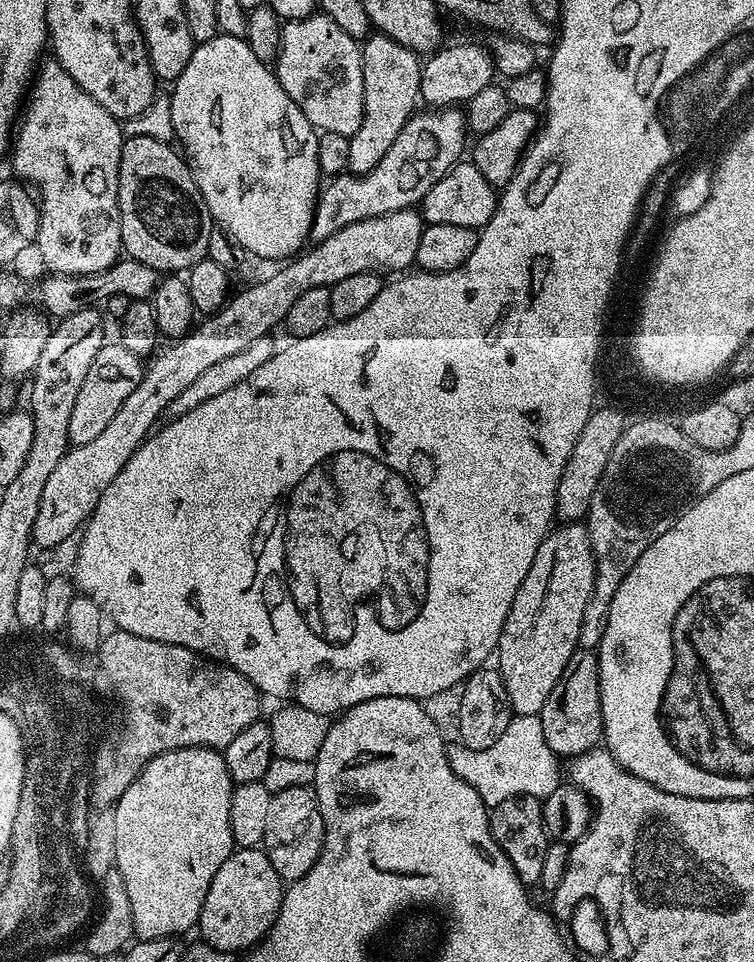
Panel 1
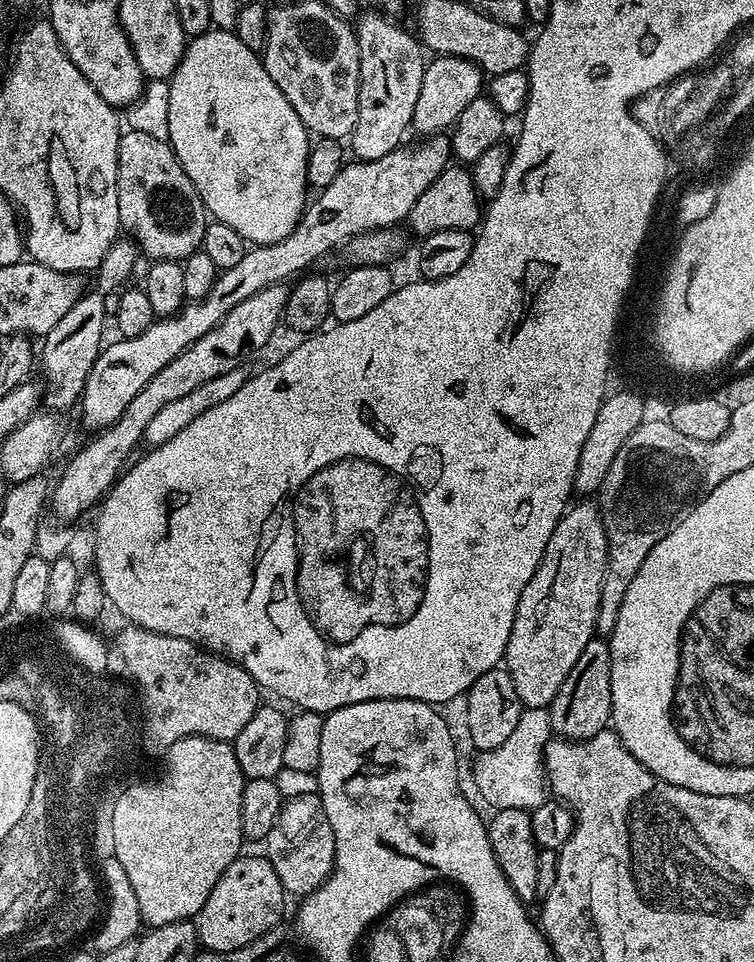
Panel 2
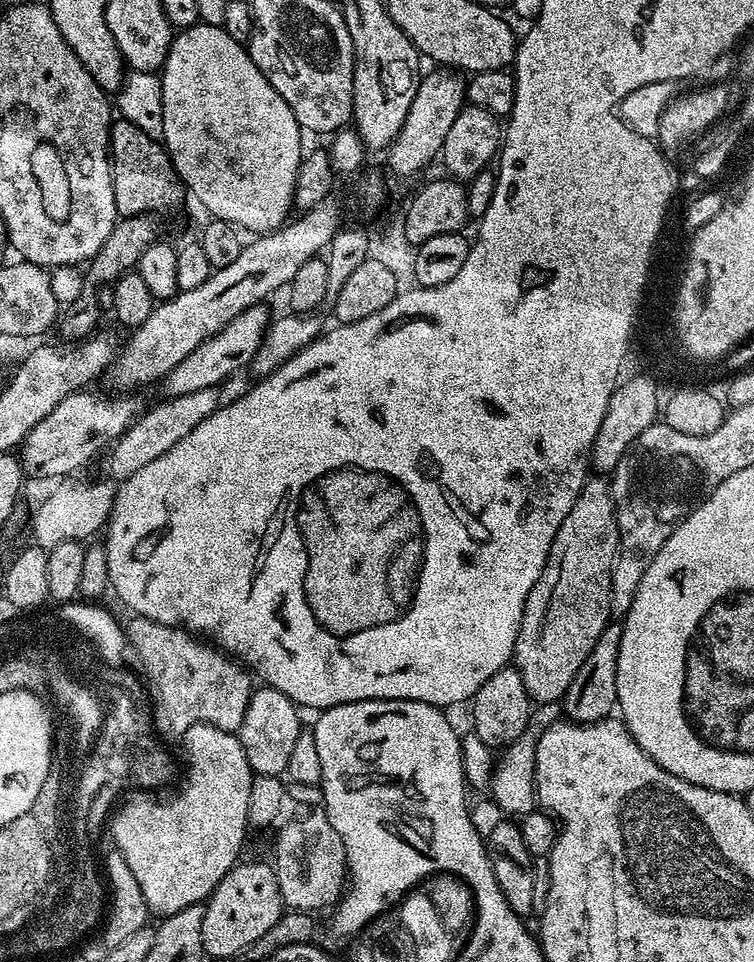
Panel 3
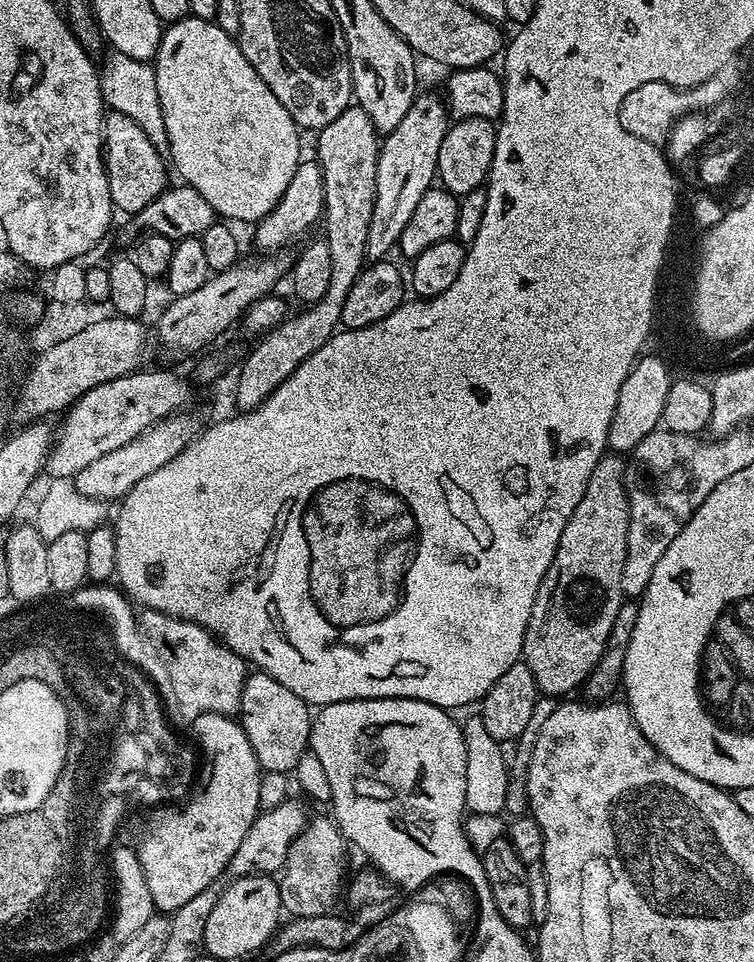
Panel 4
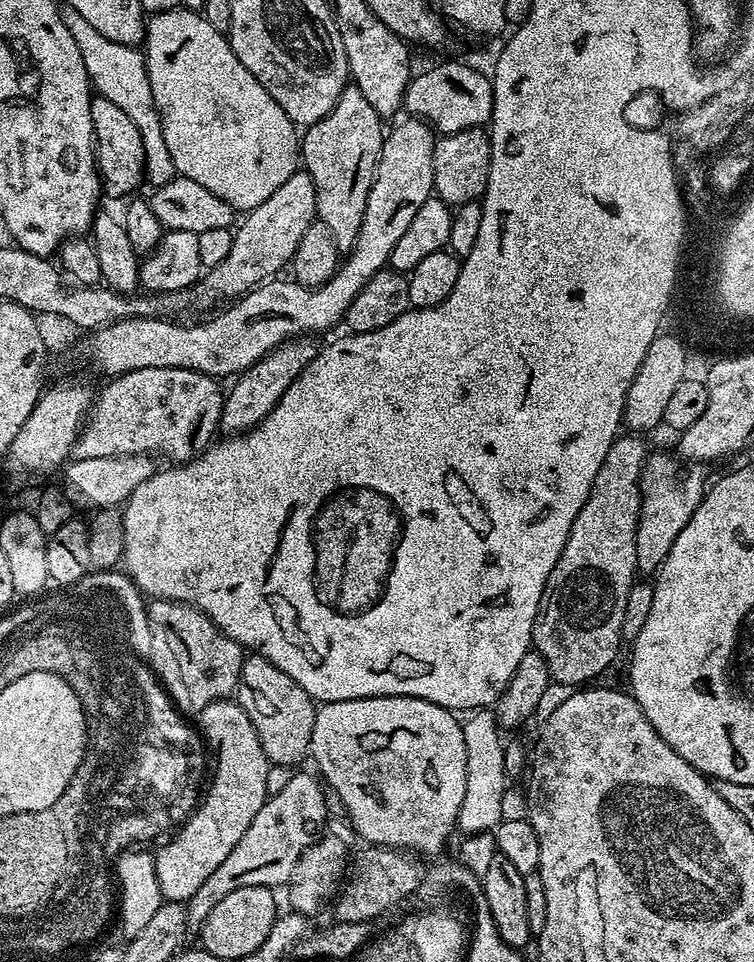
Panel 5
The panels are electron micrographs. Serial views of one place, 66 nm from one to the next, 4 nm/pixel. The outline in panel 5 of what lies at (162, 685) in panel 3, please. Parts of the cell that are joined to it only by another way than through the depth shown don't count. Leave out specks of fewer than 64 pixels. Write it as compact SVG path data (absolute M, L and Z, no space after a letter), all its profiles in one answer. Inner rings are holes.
M172 600L147 601L150 635L156 636L156 664L160 664L160 672L156 675L160 683L164 685L169 699L175 704L175 708L181 714L198 714L210 702L229 699L235 693L240 681L240 671L244 665L245 649L234 642L206 614L202 614L197 608L189 604L175 604Z

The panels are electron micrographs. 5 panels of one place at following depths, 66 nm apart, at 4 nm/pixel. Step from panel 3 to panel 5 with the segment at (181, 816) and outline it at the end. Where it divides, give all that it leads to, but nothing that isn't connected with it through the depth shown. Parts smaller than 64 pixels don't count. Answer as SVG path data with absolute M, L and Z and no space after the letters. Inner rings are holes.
M235 699L219 700L203 708L198 720L204 744L216 751L216 773L195 811L175 829L176 837L155 849L158 886L161 897L168 902L187 902L194 890L226 862L226 854L238 846L238 838L246 834L250 822L254 822L254 814L262 810L269 798L266 774L270 765L262 742L258 742L258 730L254 730L254 722L250 722L246 710Z

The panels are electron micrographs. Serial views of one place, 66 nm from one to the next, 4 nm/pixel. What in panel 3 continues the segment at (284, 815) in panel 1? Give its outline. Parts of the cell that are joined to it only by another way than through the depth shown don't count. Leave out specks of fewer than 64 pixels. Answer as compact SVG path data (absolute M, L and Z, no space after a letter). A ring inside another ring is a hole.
M312 808L305 811L304 816L290 822L281 828L276 836L274 846L273 868L276 869L280 898L283 905L291 911L317 912L316 910L329 905L335 905L343 893L347 879L347 860L345 858L345 847L342 846L342 838L336 829L331 826L329 818L323 809Z

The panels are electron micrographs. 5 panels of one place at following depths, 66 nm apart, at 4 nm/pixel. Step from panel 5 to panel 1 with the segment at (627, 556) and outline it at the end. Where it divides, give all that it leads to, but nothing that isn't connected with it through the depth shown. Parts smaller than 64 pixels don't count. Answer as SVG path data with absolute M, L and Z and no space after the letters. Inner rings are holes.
M564 522L559 526L553 527L551 531L549 531L546 539L542 542L542 546L538 546L538 554L534 554L534 562L530 566L530 570L526 570L526 578L522 578L522 586L518 586L518 594L514 594L514 602L510 602L510 614L506 614L506 622L502 626L500 642L497 644L494 653L495 659L500 659L498 671L502 682L506 682L506 694L510 698L510 706L515 715L539 716L542 706L546 706L546 698L550 698L550 690L554 690L554 686L558 686L558 678L562 678L562 670L566 670L566 662L570 662L572 655L580 648L582 618L586 614L588 599L594 590L594 582L596 581L596 559L592 553L592 543L590 542L587 523Z

